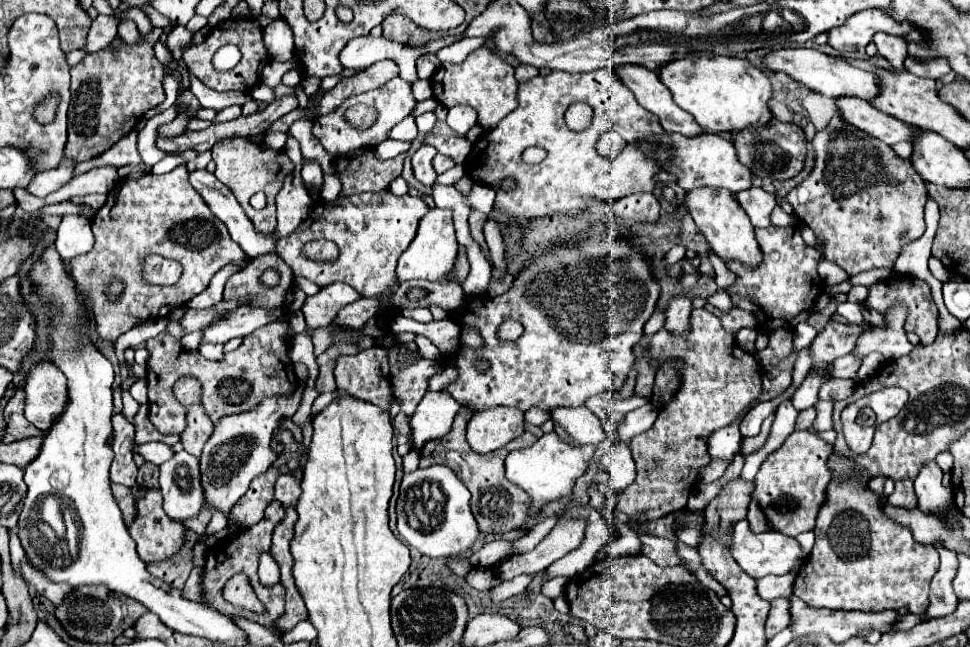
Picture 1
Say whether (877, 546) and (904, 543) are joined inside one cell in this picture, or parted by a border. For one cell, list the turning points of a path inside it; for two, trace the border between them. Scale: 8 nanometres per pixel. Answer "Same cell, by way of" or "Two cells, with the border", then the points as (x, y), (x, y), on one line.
Same cell, by way of (896, 545)

